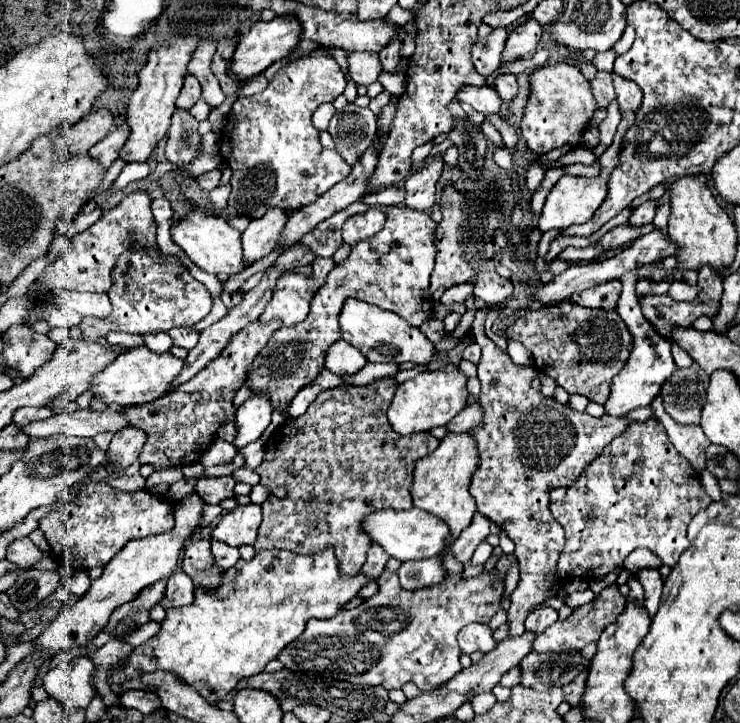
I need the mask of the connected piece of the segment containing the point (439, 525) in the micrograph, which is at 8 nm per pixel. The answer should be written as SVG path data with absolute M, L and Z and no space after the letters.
M410 508L404 512L392 512L392 510L380 510L370 514L364 520L364 530L368 536L378 542L390 556L406 562L406 560L422 560L422 558L432 558L440 556L440 552L450 544L450 528L444 524L444 520L432 516L430 512Z

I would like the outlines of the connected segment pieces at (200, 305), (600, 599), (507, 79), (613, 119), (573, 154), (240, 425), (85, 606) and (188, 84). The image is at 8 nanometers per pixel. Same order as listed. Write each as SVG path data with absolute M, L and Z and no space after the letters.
M132 242L128 252L120 254L120 260L112 268L112 292L108 292L112 312L94 322L88 322L88 318L80 322L84 342L98 342L110 332L150 334L168 332L172 328L190 328L210 312L212 298L204 284L194 280L190 270L176 256L166 254L160 248L156 248L156 252L158 258L152 258L146 246Z
M612 584L612 586L604 588L592 600L592 604L584 604L584 606L576 608L572 612L572 616L568 616L564 622L554 622L550 628L546 628L542 632L542 644L536 644L536 652L540 652L540 654L542 652L580 652L586 644L598 642L602 628L612 624L624 608L626 608L626 598L618 592L618 586Z
M500 74L494 82L494 88L496 92L500 94L502 98L502 108L500 108L500 116L502 120L506 120L510 116L510 100L514 98L516 90L518 90L518 84L516 84L516 76L514 74Z
M612 100L610 106L608 106L608 116L604 122L600 122L598 130L600 130L600 144L596 148L602 148L602 152L612 144L612 138L616 134L616 128L622 120L622 114L620 114L620 106L618 106L618 100Z
M577 147L571 149L568 153L562 156L557 163L552 165L552 167L560 168L566 165L581 163L584 165L591 165L598 160L596 155L592 152L591 148L581 148Z
M252 394L236 412L236 430L238 436L234 440L236 448L242 448L262 436L262 432L272 422L272 402L268 394Z
M192 492L192 494L184 496L182 500L174 502L172 504L174 528L164 534L146 536L144 540L130 540L104 566L102 576L98 580L92 580L90 590L82 596L82 600L78 600L74 606L64 608L54 618L54 622L50 622L48 628L36 638L36 644L40 644L44 650L48 650L52 654L56 654L60 650L84 646L102 630L102 626L108 622L114 608L118 608L120 604L126 604L128 600L134 600L144 586L150 586L160 580L168 580L178 566L178 558L180 558L180 552L182 552L186 540L192 536L192 532L196 530L196 526L202 520L204 506L206 504L200 500L198 492Z
M188 74L186 80L184 80L184 88L182 88L176 104L178 104L178 108L188 110L194 102L198 102L198 98L200 98L200 82L192 74Z

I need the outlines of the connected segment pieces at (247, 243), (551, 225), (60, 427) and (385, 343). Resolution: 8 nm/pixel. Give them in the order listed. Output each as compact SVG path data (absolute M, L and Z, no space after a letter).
M268 208L262 218L250 220L250 226L242 234L244 260L254 262L270 254L280 240L280 232L288 222L288 212L284 208Z
M562 176L546 196L546 202L542 206L540 218L536 228L544 234L548 230L564 230L572 224L584 224L586 220L592 218L592 214L598 210L598 206L606 198L606 186L608 182L602 180L600 176L596 178L578 178L578 176Z
M86 408L70 414L54 414L48 420L38 420L38 422L20 426L20 430L30 438L46 438L54 434L94 438L100 432L106 432L106 430L118 432L124 426L126 426L126 420L114 408L108 408L106 412L100 412L100 414Z
M348 298L344 302L344 308L340 310L340 334L342 340L358 348L368 362L416 362L416 364L428 364L434 356L432 342L418 330L412 328L406 320L398 318L396 314L370 306L366 302Z

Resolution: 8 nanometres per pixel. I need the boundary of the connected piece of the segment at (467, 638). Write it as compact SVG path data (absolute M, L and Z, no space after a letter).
M468 624L458 632L458 646L464 654L472 654L476 650L486 654L496 648L496 640L492 638L488 624Z

